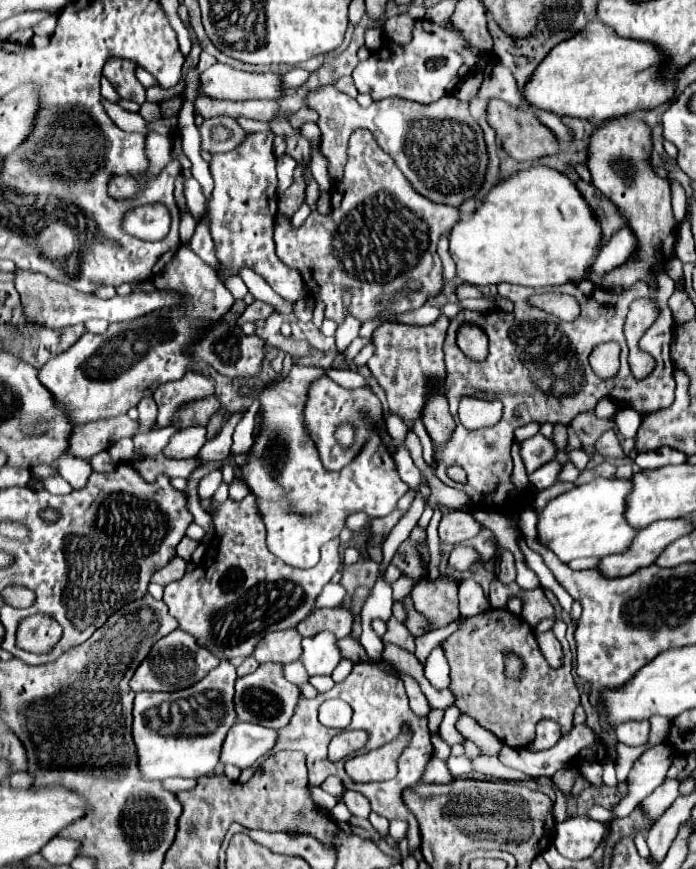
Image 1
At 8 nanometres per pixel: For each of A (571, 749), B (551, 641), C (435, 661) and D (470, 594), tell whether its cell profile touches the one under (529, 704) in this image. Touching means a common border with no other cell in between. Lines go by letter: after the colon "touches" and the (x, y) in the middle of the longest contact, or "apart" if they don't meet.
A: touches (513, 746)
B: touches (544, 656)
C: touches (447, 663)
D: touches (475, 614)

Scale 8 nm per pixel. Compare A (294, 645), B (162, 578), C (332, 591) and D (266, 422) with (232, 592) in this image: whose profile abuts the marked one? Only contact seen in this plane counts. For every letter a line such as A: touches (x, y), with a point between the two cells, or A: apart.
A: touches (268, 633)
B: touches (174, 580)
C: touches (316, 596)
D: touches (275, 554)

